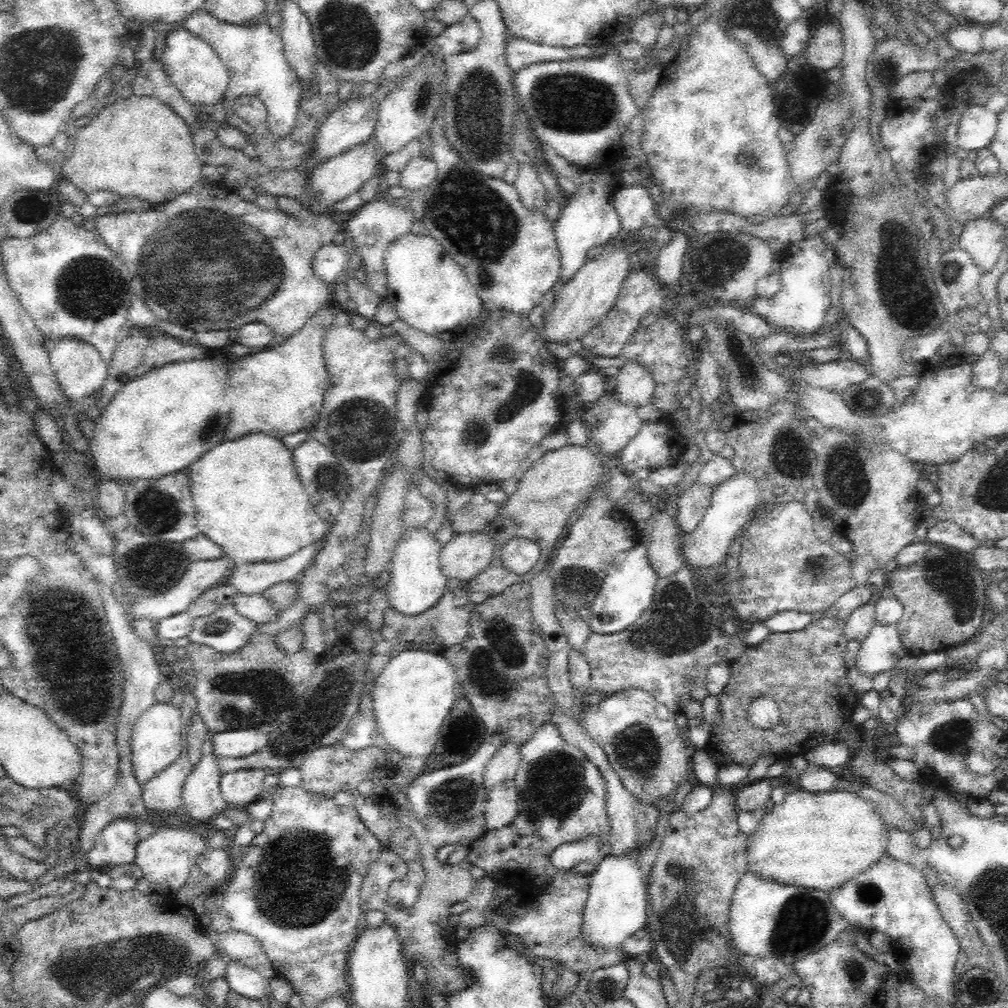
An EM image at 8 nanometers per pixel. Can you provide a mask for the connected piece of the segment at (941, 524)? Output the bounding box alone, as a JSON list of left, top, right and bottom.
[925,520,979,553]

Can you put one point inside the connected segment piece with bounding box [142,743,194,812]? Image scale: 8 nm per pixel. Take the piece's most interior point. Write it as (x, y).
(163, 791)

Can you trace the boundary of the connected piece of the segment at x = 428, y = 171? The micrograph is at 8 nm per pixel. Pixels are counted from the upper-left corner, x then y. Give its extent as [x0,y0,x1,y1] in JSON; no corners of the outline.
[399,155,438,193]

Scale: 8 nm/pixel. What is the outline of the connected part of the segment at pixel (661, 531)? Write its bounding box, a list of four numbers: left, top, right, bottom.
[646,512,687,578]

